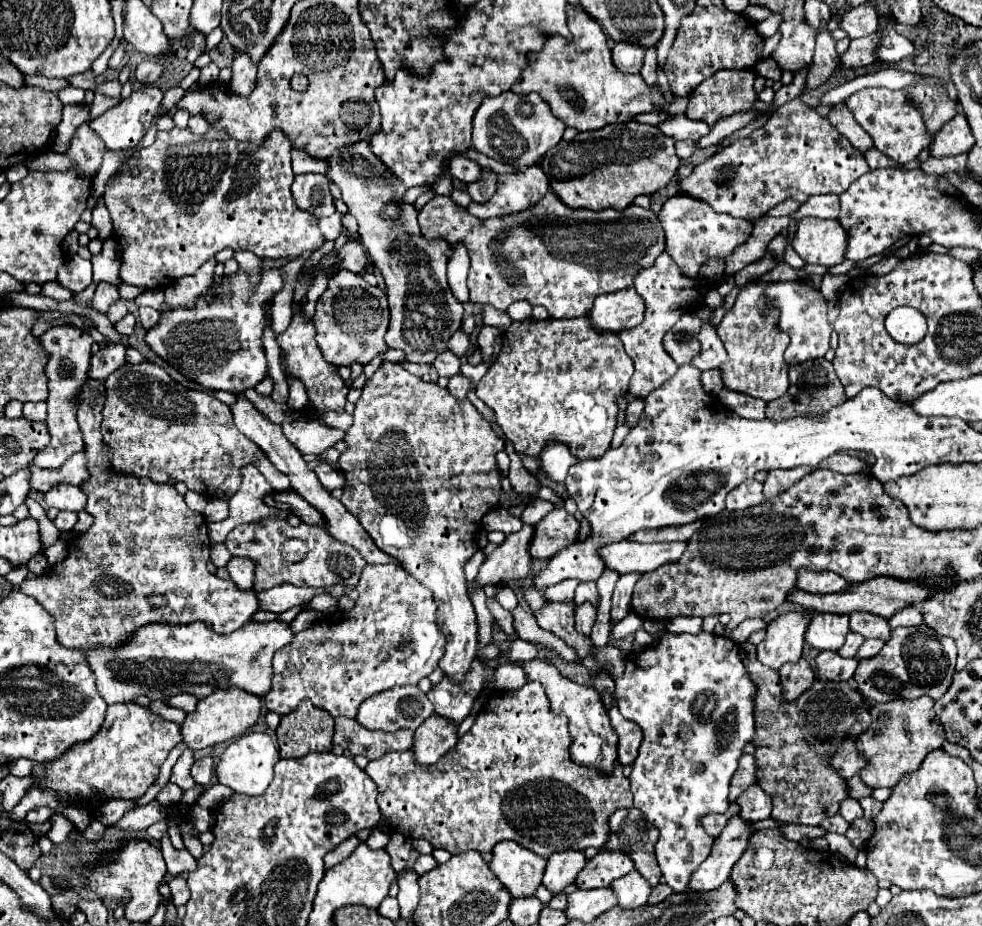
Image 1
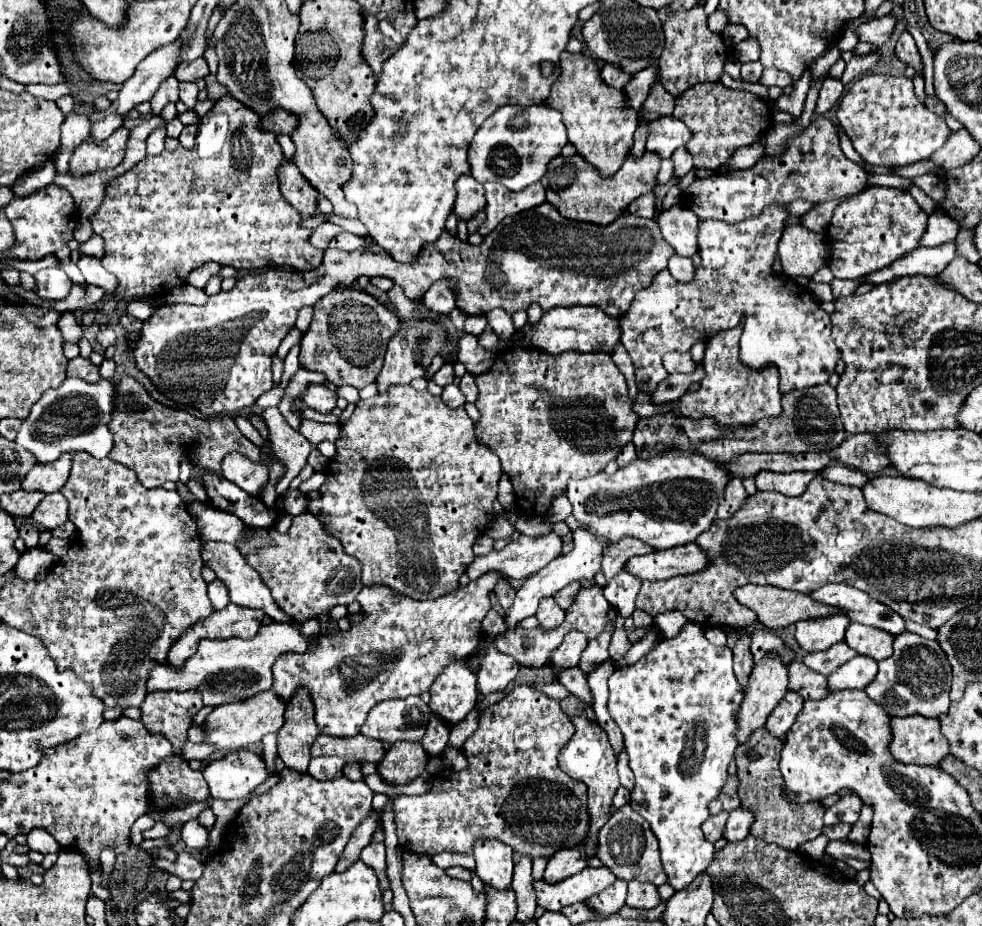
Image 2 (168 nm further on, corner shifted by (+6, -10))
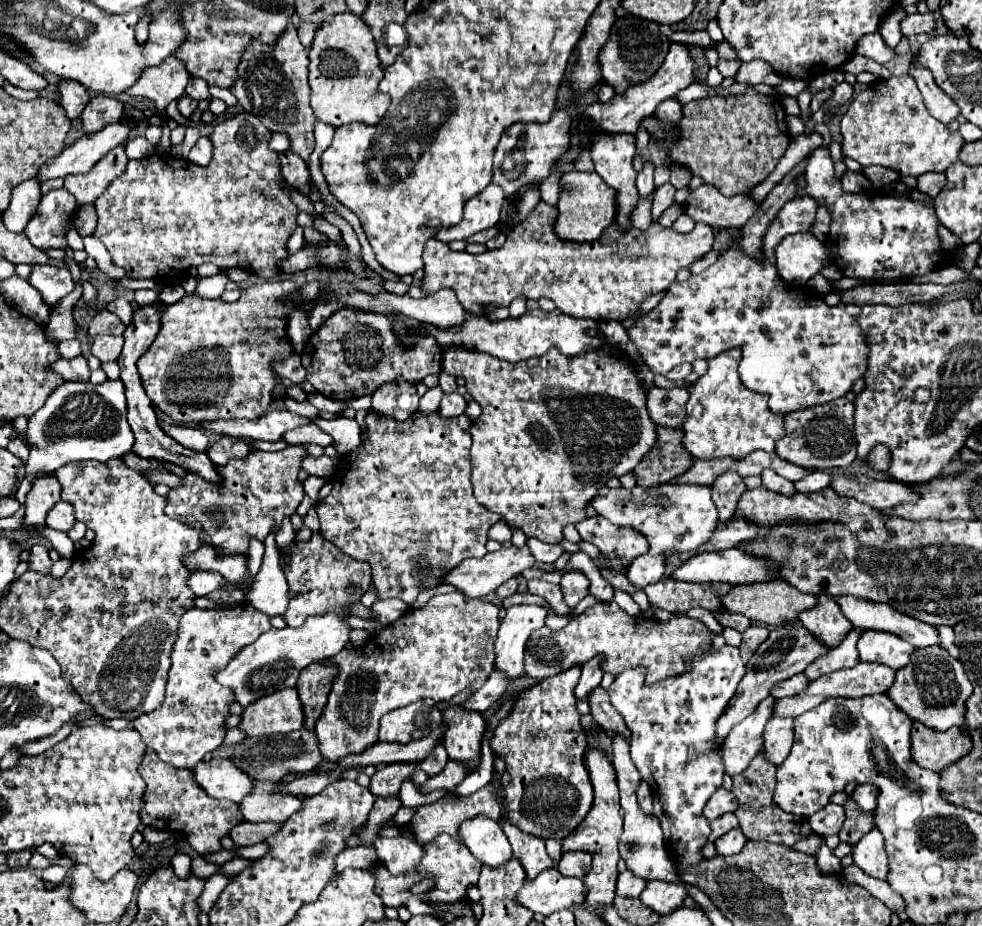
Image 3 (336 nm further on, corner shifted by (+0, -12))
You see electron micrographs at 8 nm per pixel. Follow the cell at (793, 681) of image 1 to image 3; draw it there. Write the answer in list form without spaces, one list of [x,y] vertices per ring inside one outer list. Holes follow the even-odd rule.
[[[772,717],[768,723],[766,723],[766,729],[764,729],[764,757],[766,761],[770,761],[772,765],[780,765],[790,749],[792,749],[792,739],[794,739],[794,733],[792,733],[792,727],[794,727],[794,719],[780,719],[780,717]]]

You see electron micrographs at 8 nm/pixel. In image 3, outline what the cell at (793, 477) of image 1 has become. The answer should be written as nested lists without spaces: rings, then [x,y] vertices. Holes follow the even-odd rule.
[[[764,469],[760,477],[762,477],[762,485],[764,485],[766,489],[772,489],[772,491],[782,493],[782,495],[794,495],[794,493],[796,493],[794,483],[788,481],[788,479],[784,479],[784,477],[780,477],[780,475],[774,473],[772,469]]]

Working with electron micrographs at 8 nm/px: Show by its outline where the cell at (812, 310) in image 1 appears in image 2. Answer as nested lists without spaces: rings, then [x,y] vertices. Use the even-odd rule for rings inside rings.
[[[768,207],[760,219],[746,219],[744,223],[720,223],[720,221],[700,221],[698,229],[698,247],[702,263],[696,269],[694,281],[678,283],[668,269],[660,271],[650,287],[640,289],[630,305],[630,309],[620,317],[622,327],[622,345],[626,347],[628,355],[632,357],[632,365],[636,369],[636,385],[640,391],[652,395],[654,389],[666,379],[666,369],[662,365],[662,355],[668,351],[690,351],[696,339],[704,339],[714,335],[718,329],[734,327],[736,323],[743,323],[741,335],[741,349],[739,357],[742,363],[760,369],[768,363],[776,365],[780,371],[780,391],[788,393],[792,389],[800,389],[806,385],[826,383],[832,375],[836,361],[840,359],[838,349],[834,345],[830,333],[830,315],[822,309],[812,293],[796,283],[792,277],[772,275],[772,261],[776,255],[776,243],[782,237],[782,227],[788,219],[786,207]]]

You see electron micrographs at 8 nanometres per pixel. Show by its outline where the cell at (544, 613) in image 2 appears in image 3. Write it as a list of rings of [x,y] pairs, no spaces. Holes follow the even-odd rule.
[[[530,579],[528,581],[528,593],[534,593],[534,595],[542,595],[552,611],[560,613],[560,615],[568,615],[570,613],[570,607],[564,603],[562,599],[562,591],[560,591],[560,585],[558,583],[548,583],[548,581],[538,581],[538,579]]]

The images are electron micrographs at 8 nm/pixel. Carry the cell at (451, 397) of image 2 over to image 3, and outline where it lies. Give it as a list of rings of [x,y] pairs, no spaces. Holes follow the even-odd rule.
[[[450,393],[450,395],[444,395],[444,397],[442,397],[438,413],[440,413],[440,417],[450,419],[450,417],[458,417],[458,415],[462,415],[464,409],[466,409],[466,401],[464,401],[464,397],[462,397],[460,393]]]

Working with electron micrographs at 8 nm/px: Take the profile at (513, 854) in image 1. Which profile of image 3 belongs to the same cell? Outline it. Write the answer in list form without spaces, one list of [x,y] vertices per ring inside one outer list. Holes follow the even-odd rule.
[[[476,815],[464,821],[464,825],[458,829],[458,835],[472,855],[478,857],[484,865],[498,867],[506,863],[512,853],[506,835],[502,829],[498,829],[498,823],[486,815]]]

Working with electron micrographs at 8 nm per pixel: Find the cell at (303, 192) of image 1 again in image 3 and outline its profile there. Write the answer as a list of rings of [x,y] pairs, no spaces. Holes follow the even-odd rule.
[[[288,149],[288,151],[280,153],[280,169],[282,169],[282,177],[292,187],[296,187],[304,195],[310,195],[310,187],[308,187],[310,171],[308,171],[308,165],[304,159],[300,159],[296,153],[292,153]]]

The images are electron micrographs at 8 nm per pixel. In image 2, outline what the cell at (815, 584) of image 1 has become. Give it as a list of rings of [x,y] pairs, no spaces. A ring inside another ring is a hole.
[[[828,583],[828,585],[812,591],[810,597],[824,605],[844,607],[846,611],[854,611],[854,621],[858,621],[858,623],[868,623],[872,627],[880,627],[892,635],[900,635],[906,631],[904,619],[900,615],[896,615],[884,603],[866,595],[864,591],[858,591],[856,587],[850,587],[846,583]]]

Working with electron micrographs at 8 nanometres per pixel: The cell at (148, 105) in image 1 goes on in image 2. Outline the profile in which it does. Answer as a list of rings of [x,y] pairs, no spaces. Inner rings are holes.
[[[120,127],[102,143],[94,143],[92,139],[86,139],[74,149],[70,159],[70,171],[74,175],[86,175],[120,165],[124,159],[128,137],[130,131],[126,127]]]

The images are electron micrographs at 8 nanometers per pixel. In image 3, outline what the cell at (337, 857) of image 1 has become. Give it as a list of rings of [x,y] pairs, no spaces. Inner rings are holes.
[[[398,795],[396,797],[376,797],[376,803],[374,803],[374,809],[370,811],[366,829],[358,835],[362,839],[364,847],[372,847],[374,845],[374,839],[378,839],[378,831],[384,827],[384,823],[388,819],[394,817],[394,813],[400,807],[402,807],[402,801],[400,801]]]

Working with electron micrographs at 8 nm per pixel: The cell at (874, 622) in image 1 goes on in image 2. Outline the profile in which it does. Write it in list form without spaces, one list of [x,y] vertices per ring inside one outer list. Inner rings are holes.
[[[850,623],[850,627],[846,629],[844,641],[856,653],[880,661],[880,659],[886,659],[888,655],[892,655],[894,637],[888,635],[888,631],[880,631],[878,627],[872,627],[872,625]]]

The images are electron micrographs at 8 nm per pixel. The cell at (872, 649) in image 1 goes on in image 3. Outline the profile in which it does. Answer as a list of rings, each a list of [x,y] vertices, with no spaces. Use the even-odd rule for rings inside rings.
[[[858,663],[850,669],[840,669],[836,673],[830,673],[826,677],[818,677],[814,681],[808,683],[808,687],[794,697],[784,697],[784,699],[776,699],[774,701],[774,717],[798,717],[808,709],[814,709],[816,705],[820,705],[822,701],[830,699],[830,697],[864,697],[864,695],[876,695],[876,693],[886,693],[892,683],[894,683],[896,671],[880,665],[880,663]]]

